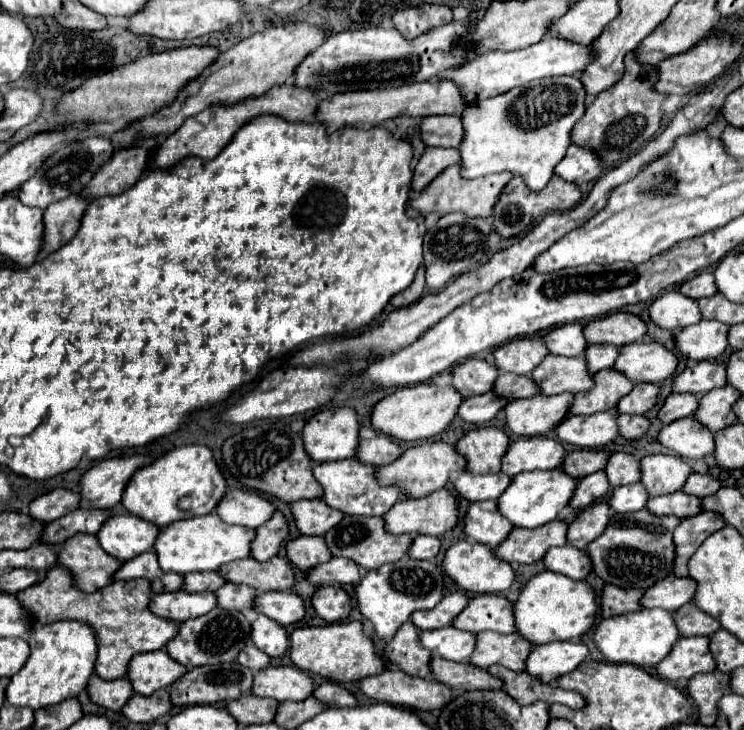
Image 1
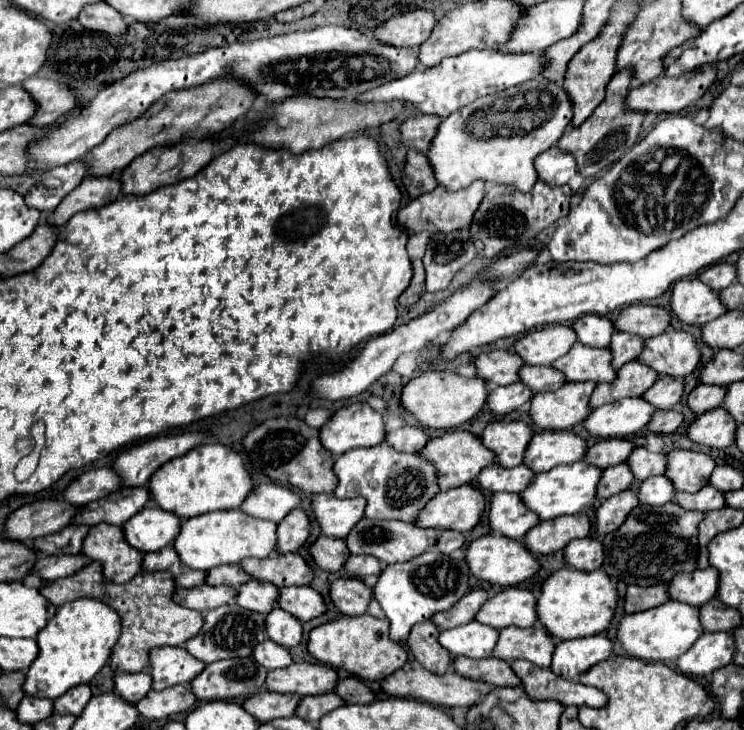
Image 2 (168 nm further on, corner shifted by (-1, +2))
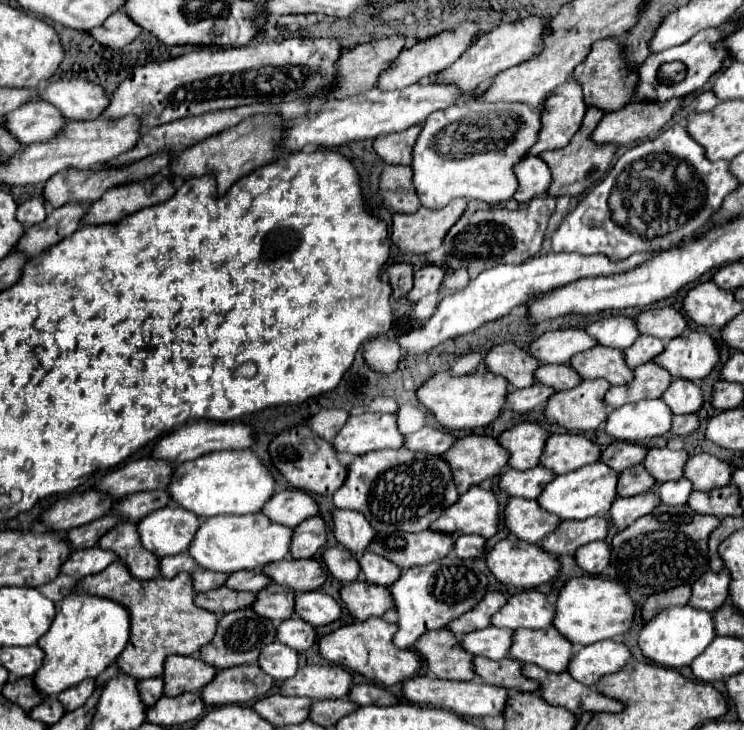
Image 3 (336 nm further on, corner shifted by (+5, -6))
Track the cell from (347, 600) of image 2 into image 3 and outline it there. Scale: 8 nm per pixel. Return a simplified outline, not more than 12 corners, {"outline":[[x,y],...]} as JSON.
{"outline":[[364,581],[344,585],[340,597],[358,621],[382,617],[388,589]]}

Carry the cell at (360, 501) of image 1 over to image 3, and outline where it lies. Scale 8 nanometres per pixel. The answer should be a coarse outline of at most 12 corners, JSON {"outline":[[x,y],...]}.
{"outline":[[404,447],[354,457],[334,493],[376,531],[418,533],[458,499]]}

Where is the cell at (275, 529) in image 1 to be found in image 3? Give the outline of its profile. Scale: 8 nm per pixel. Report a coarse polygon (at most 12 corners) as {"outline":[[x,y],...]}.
{"outline":[[310,517],[290,541],[292,559],[310,559],[326,543],[320,517]]}

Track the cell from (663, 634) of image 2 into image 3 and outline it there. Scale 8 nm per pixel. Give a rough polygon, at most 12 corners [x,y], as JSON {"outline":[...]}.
{"outline":[[668,607],[642,625],[638,647],[652,663],[690,665],[710,645],[708,611]]}

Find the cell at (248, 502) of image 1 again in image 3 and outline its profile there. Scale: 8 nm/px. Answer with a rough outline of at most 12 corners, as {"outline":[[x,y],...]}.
{"outline":[[274,493],[260,509],[272,523],[296,527],[318,513],[308,493]]}

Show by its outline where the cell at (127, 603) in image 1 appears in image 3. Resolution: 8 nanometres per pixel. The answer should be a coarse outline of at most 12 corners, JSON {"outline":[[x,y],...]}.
{"outline":[[122,563],[76,589],[124,605],[130,639],[116,665],[162,675],[194,655],[218,617],[194,605],[190,575],[136,581]]}

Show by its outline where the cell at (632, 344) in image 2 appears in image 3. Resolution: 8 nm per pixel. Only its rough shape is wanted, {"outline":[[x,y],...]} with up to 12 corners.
{"outline":[[642,335],[624,351],[630,369],[652,361],[662,349],[660,339]]}

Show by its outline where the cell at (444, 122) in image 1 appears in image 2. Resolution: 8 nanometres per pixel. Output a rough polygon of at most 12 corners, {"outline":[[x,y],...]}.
{"outline":[[414,115],[400,125],[408,149],[426,153],[442,119]]}

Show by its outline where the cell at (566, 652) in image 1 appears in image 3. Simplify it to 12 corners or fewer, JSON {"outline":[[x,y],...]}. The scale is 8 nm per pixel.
{"outline":[[620,641],[574,651],[568,673],[584,685],[622,669],[630,651]]}

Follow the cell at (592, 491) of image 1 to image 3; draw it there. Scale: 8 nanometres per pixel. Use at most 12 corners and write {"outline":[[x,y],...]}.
{"outline":[[642,465],[618,477],[618,497],[632,497],[654,487]]}

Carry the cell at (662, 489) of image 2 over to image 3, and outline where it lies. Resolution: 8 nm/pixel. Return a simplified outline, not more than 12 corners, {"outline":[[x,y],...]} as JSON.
{"outline":[[688,479],[658,485],[664,505],[684,505],[692,493]]}

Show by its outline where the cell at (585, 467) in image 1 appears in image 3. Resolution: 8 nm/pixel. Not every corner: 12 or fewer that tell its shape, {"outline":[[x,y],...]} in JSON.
{"outline":[[614,441],[600,461],[622,473],[642,463],[646,447]]}

